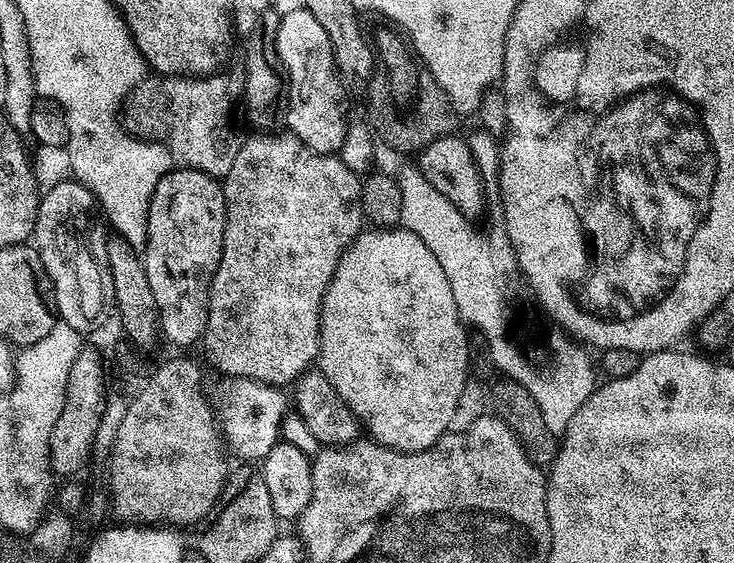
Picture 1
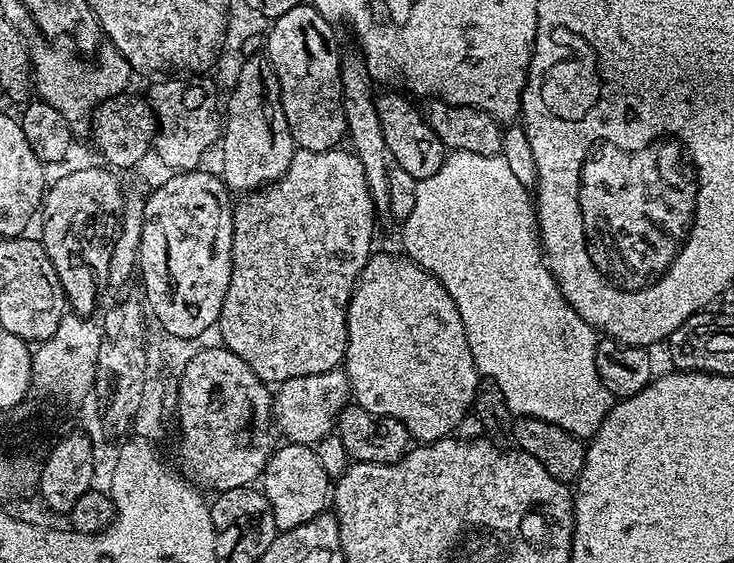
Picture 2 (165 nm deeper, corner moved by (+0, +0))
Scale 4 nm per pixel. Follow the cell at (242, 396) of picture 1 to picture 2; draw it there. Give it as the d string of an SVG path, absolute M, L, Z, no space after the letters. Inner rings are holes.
M343 367L322 374L310 374L302 378L279 381L272 402L275 427L290 444L315 446L322 438L333 435L336 417L341 408L350 402L348 374Z

